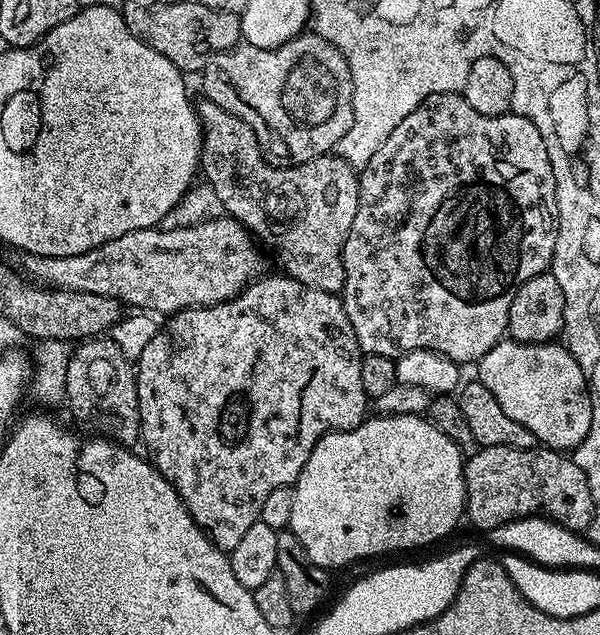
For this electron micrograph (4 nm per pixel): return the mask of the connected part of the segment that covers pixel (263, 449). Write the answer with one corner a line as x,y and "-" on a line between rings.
277,273
265,274
239,291
233,299
209,307
186,307
175,315
163,320
164,328
148,339
148,344
140,351
140,360
135,360
136,392
138,410
140,410
140,439
148,452
147,458
174,485
178,497
186,505
190,517
204,531
204,535
220,551
230,553
238,541
246,534
250,525
260,522
262,505
266,497
279,486
295,484
302,473
302,465
310,457
314,445
329,431
349,431
364,422
370,411
370,400
366,389
362,389
362,361
358,341
354,337
354,325
346,317
343,298
339,294
331,295
322,289
304,285
302,281
291,279
289,275

